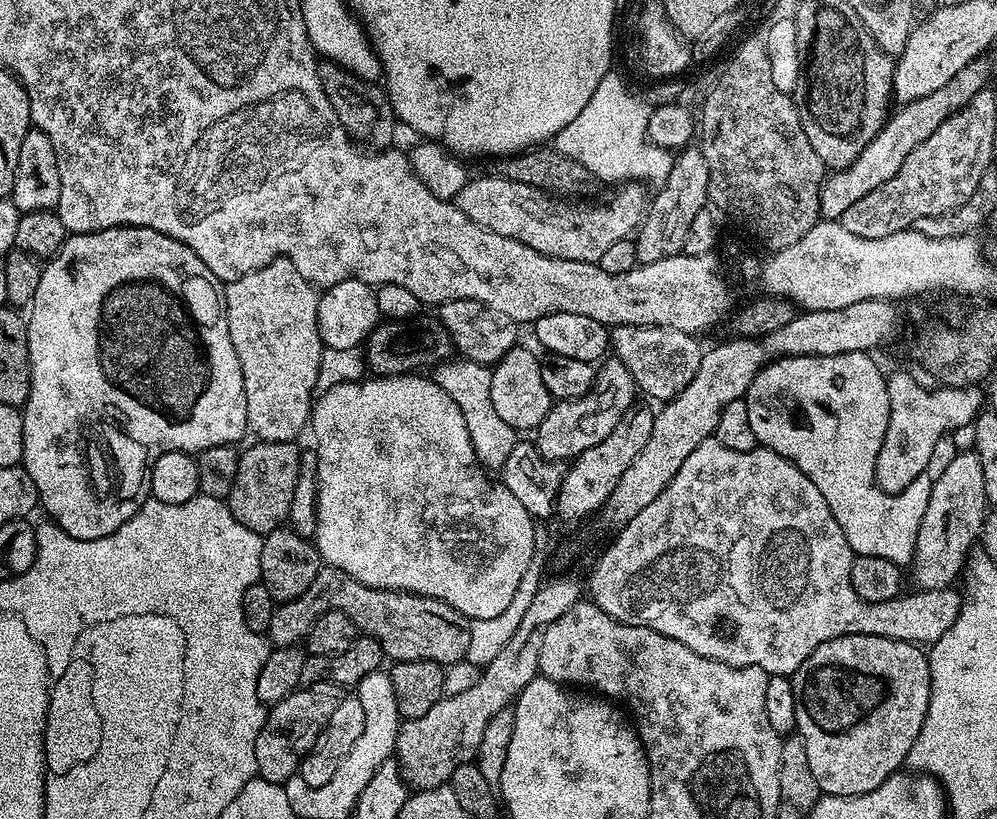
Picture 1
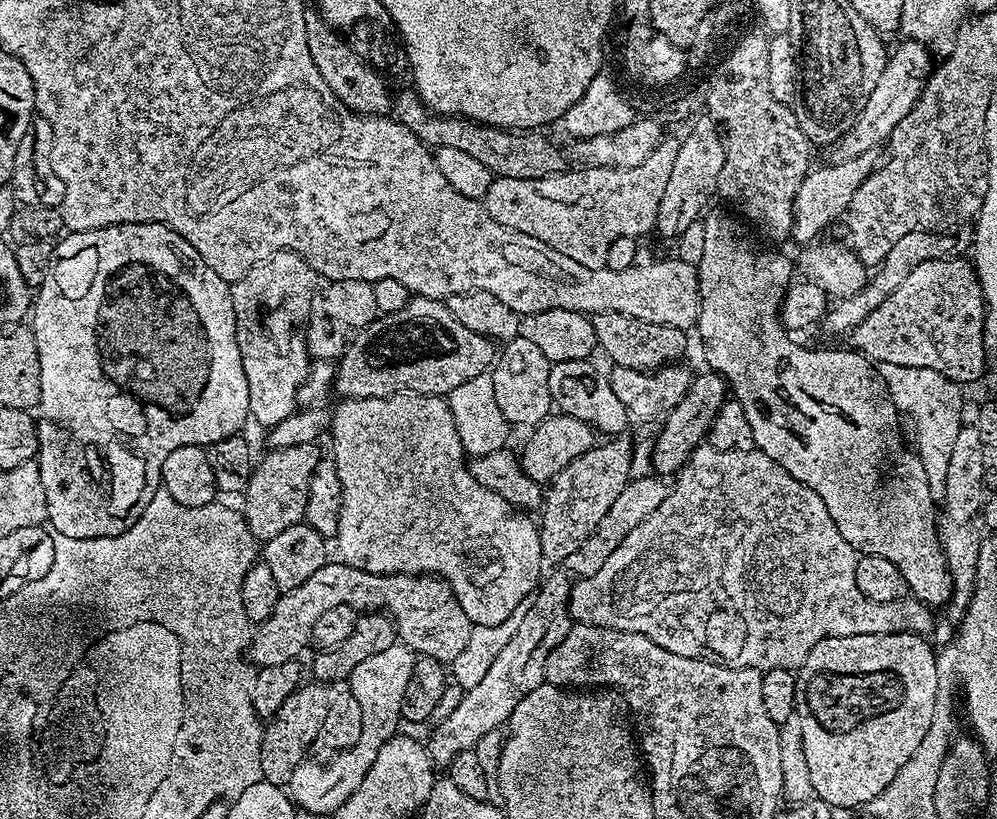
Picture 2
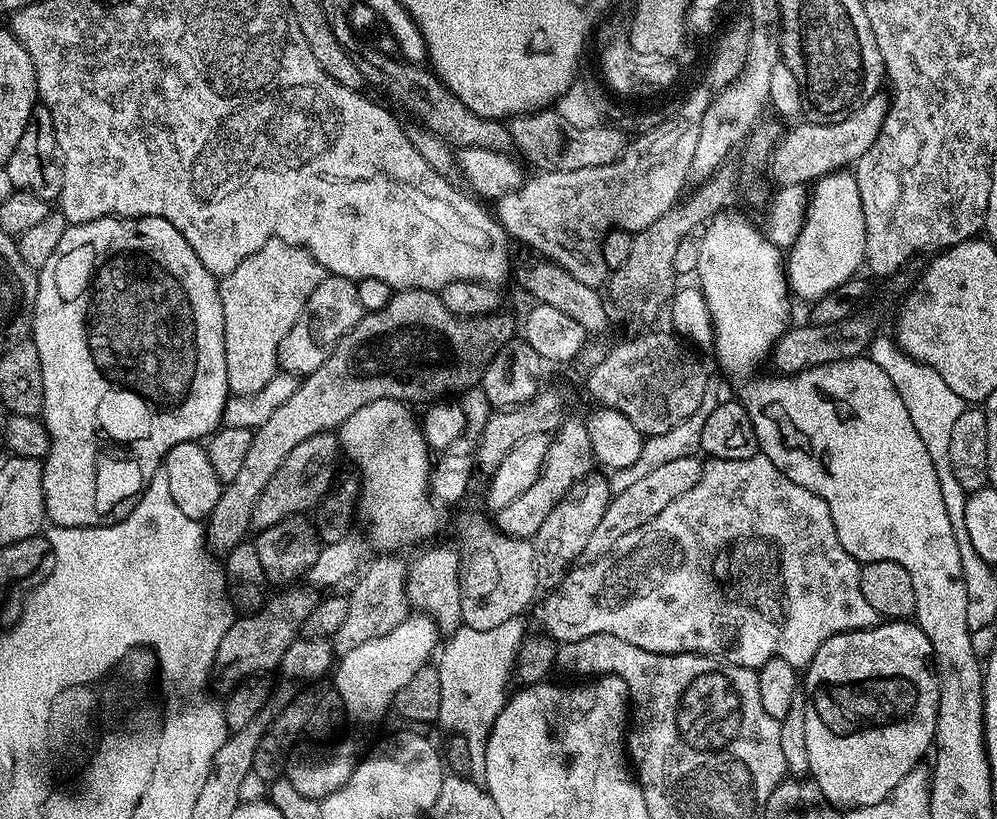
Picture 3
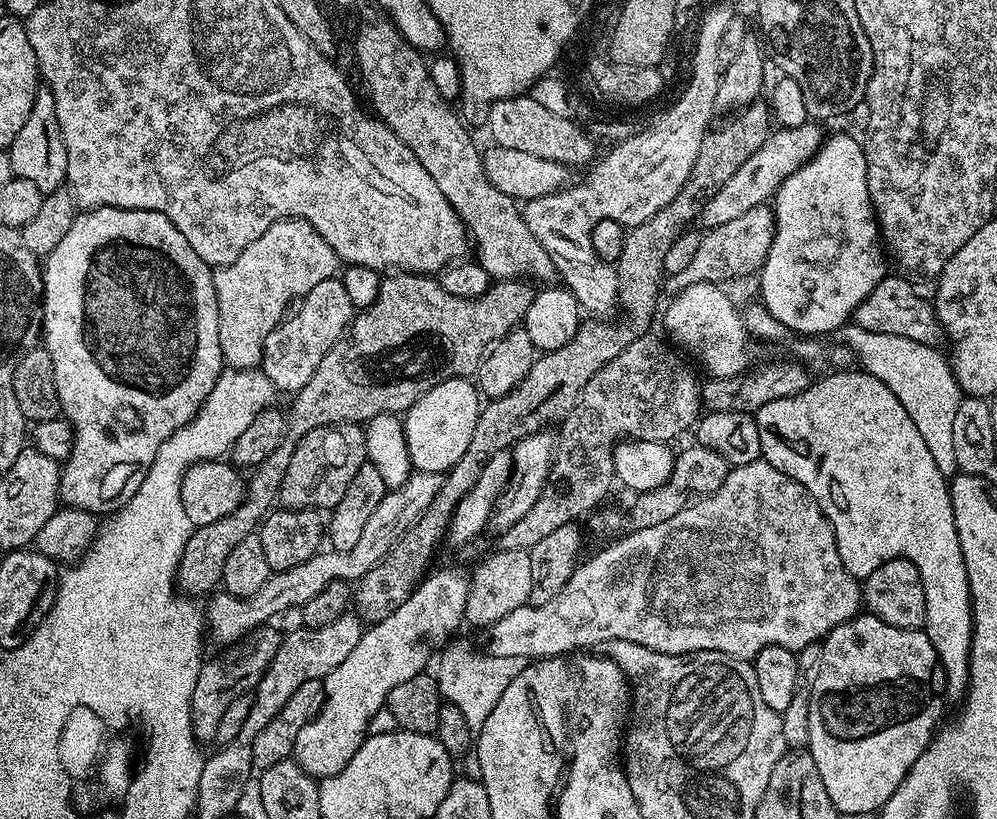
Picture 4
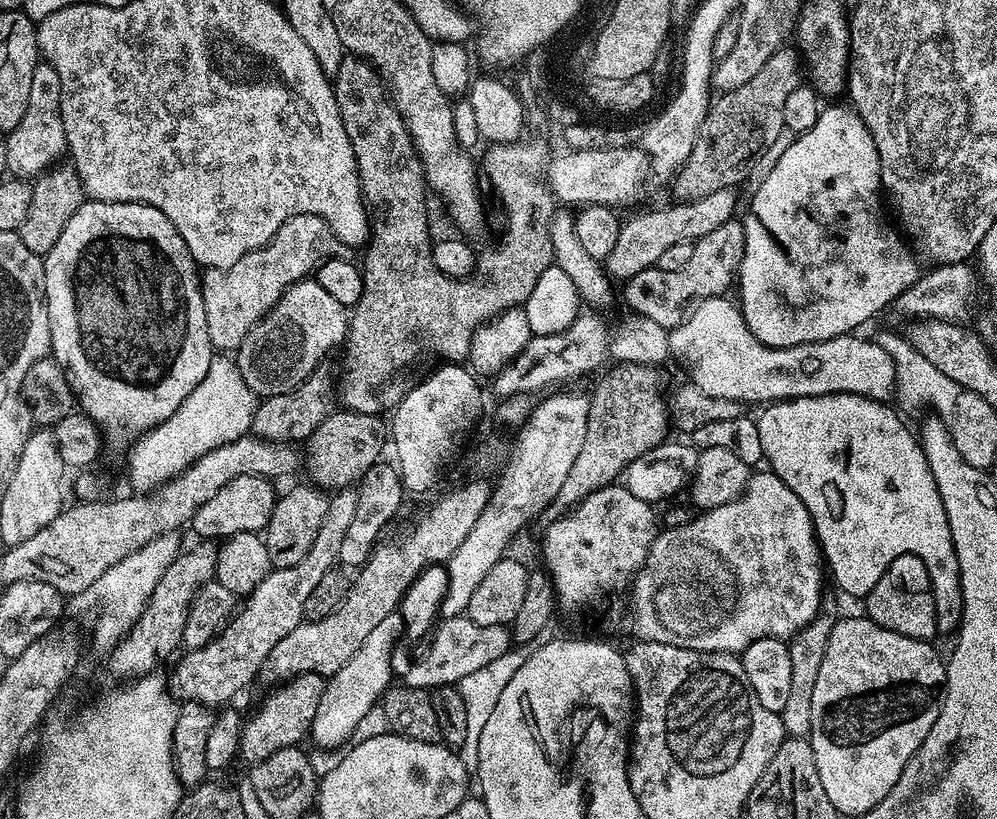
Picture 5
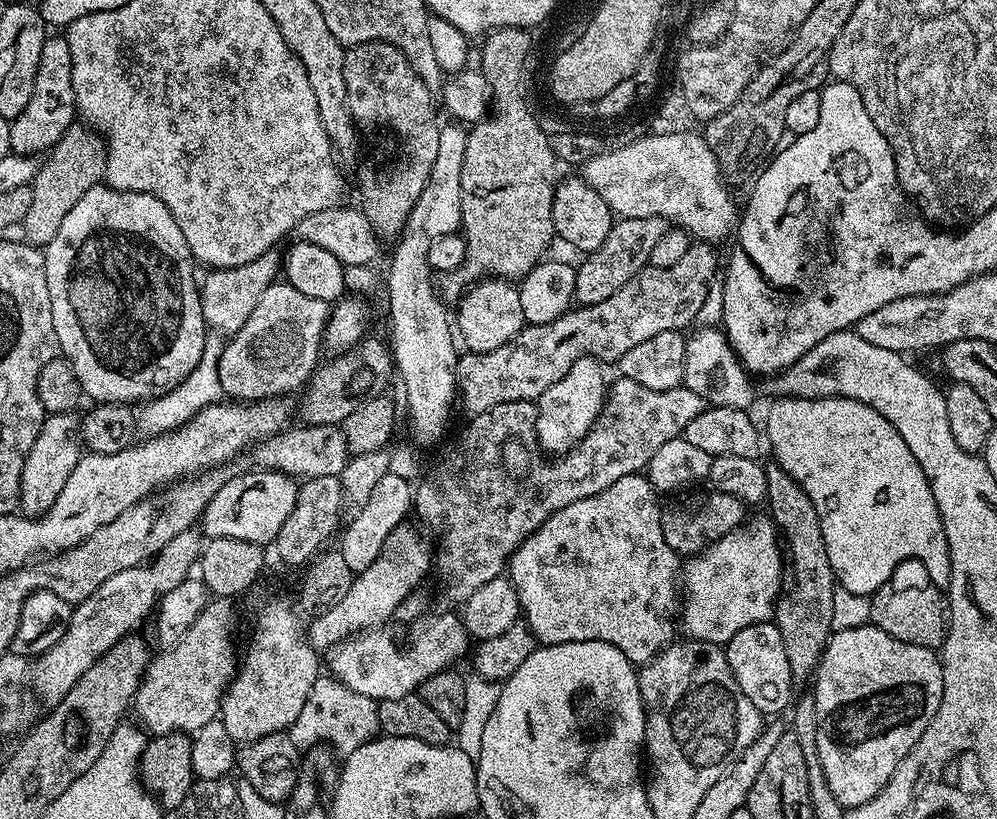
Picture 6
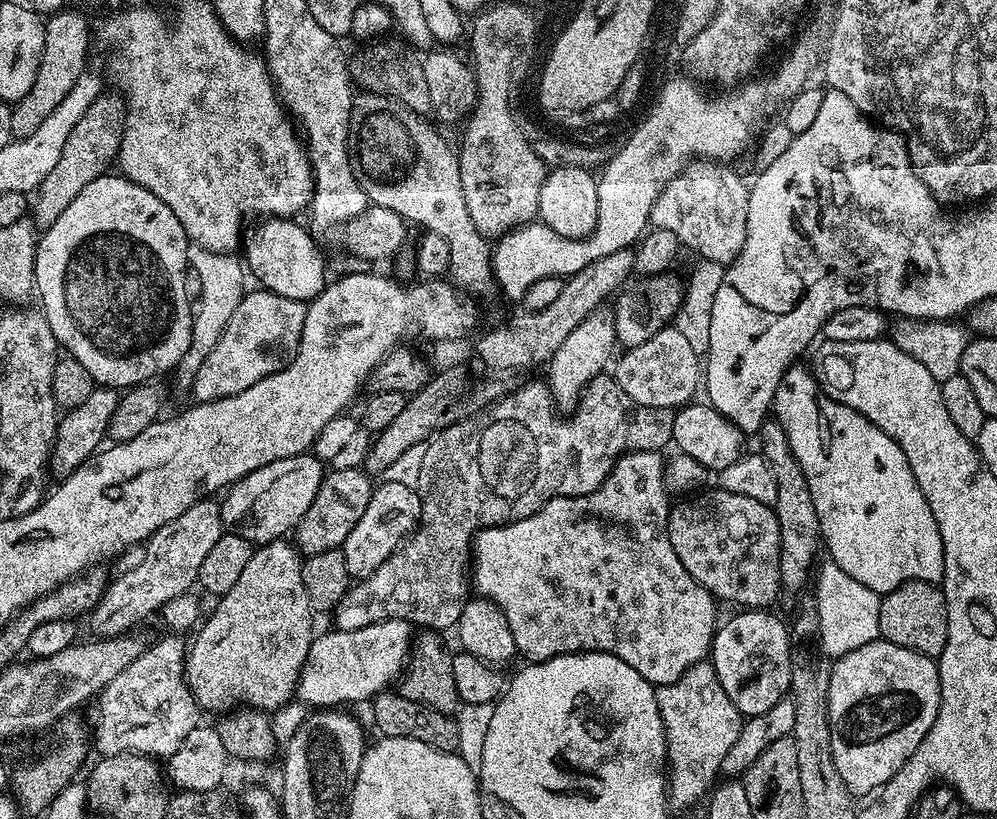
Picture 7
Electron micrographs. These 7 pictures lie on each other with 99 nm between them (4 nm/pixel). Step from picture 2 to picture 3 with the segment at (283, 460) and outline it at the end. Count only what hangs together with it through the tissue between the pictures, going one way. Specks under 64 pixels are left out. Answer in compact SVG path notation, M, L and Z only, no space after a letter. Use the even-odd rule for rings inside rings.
M319 432L314 438L306 438L295 450L290 450L286 462L278 466L278 474L270 478L266 490L262 490L262 498L254 506L252 528L263 530L282 522L291 516L308 514L332 490L337 479L336 463L342 460L342 449L339 439L332 432Z

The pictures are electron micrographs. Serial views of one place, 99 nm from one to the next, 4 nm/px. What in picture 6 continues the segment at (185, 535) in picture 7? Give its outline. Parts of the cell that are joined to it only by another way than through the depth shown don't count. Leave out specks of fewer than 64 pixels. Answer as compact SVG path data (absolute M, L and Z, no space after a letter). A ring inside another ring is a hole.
M195 527L187 529L184 533L178 534L176 538L170 539L164 549L157 556L153 556L149 563L139 564L137 568L122 570L122 574L114 574L110 578L106 578L106 582L102 582L102 586L98 586L98 590L94 590L94 594L90 594L90 598L75 605L72 609L70 626L66 626L66 634L62 634L62 638L58 638L58 642L54 642L54 646L50 646L50 650L35 657L34 663L31 665L30 688L35 699L37 701L40 699L45 706L62 702L62 698L66 698L66 694L70 694L74 682L78 682L78 678L82 678L82 674L86 674L86 670L90 670L90 666L94 666L94 662L98 658L102 658L102 654L106 654L106 650L110 650L110 646L117 644L133 630L139 629L136 627L148 614L150 616L153 613L163 593L174 590L183 580L189 579L191 572L188 571L191 568L193 571L197 567L201 551L201 533Z

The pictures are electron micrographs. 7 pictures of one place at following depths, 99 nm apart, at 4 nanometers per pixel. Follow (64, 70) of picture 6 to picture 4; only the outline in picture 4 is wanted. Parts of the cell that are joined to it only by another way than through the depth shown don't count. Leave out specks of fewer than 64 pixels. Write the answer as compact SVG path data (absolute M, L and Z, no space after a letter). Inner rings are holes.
M37 87L34 106L30 106L30 118L26 118L26 126L18 130L18 138L14 138L14 142L6 151L13 176L34 182L34 186L38 186L38 190L46 194L65 187L68 179L66 146L62 130L58 126L58 114L54 110L54 94L48 87Z

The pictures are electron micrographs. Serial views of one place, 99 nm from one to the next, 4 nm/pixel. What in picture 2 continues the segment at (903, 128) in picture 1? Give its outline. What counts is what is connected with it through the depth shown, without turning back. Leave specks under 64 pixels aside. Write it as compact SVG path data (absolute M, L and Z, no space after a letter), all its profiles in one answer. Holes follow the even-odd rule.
M877 153L858 154L858 158L843 160L838 164L825 163L825 168L813 167L802 182L794 200L794 222L791 239L797 240L800 246L807 246L817 239L823 228L828 228L836 219L843 217L848 211L854 194L858 194L858 186L866 182L866 178L878 167Z

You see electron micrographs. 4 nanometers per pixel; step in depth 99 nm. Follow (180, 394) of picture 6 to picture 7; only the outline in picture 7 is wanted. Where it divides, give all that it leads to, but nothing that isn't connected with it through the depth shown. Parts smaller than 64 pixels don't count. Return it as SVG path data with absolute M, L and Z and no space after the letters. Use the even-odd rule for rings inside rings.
M192 242L187 248L187 260L193 275L201 279L202 290L194 304L190 346L187 347L186 353L174 369L174 377L176 376L177 382L184 387L184 390L191 389L202 362L206 362L207 354L210 354L214 346L218 344L227 322L234 314L234 310L238 308L238 303L241 302L246 291L246 285L244 285L246 270L237 255L212 251L201 244Z

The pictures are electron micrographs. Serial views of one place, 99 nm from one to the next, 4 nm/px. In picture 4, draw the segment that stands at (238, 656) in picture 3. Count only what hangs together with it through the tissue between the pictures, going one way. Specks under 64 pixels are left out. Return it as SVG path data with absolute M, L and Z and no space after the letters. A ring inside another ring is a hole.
M260 626L251 633L252 645L237 660L228 660L223 664L220 660L201 663L198 682L194 682L194 694L190 702L192 711L192 729L197 741L215 741L218 730L218 718L222 718L226 706L234 702L234 698L245 695L255 689L260 676L270 666L271 659L277 653L281 641L281 633L276 633L272 626Z

